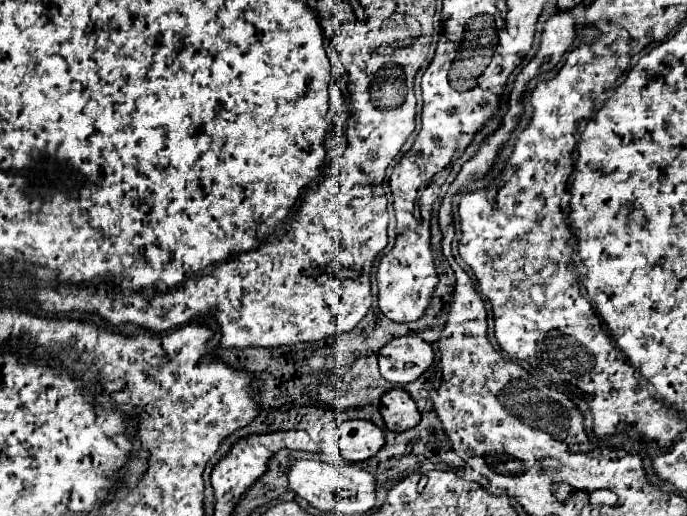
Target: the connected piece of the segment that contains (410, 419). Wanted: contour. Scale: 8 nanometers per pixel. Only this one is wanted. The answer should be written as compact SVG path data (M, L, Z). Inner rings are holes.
M391 389L381 399L381 415L389 431L407 431L419 425L421 413L415 401L403 389Z

